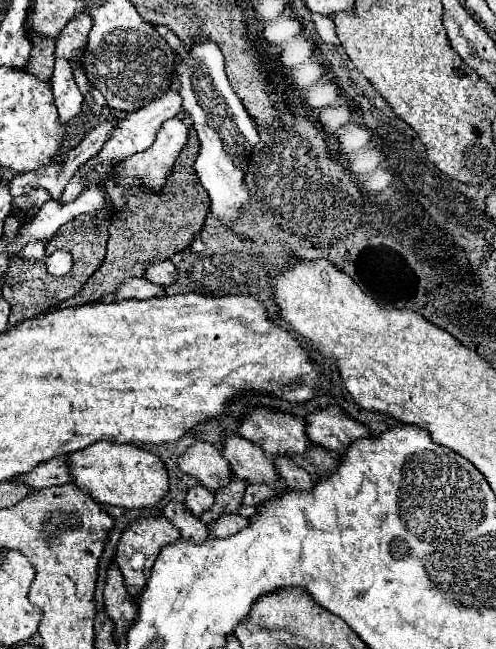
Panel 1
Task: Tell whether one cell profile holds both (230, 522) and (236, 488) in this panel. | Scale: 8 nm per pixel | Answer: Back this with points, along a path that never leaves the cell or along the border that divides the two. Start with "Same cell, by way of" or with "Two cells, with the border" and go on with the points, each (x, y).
Two cells, with the border (208, 526), (210, 525), (210, 522), (215, 521), (215, 519), (217, 519), (217, 517), (219, 515), (222, 515), (223, 513), (237, 512)

